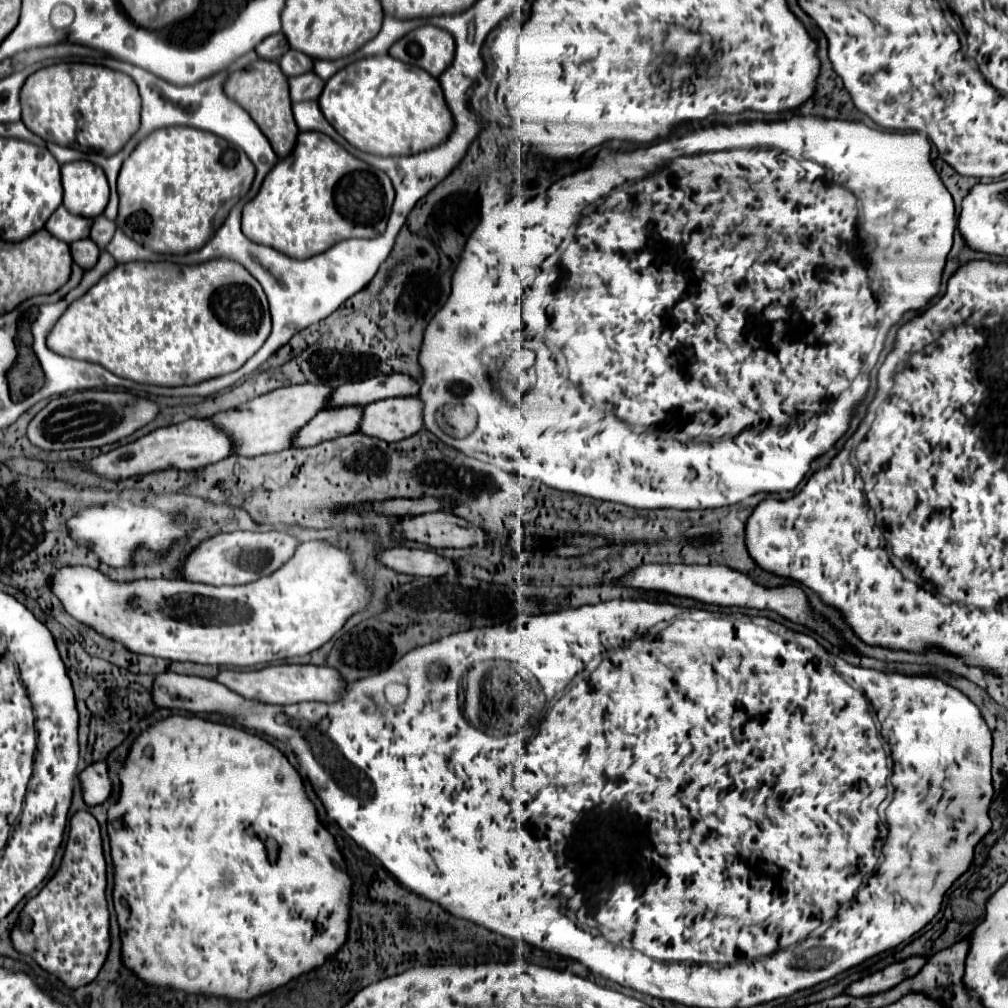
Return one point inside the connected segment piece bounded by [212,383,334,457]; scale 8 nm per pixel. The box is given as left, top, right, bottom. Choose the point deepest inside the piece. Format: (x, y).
(267, 424)

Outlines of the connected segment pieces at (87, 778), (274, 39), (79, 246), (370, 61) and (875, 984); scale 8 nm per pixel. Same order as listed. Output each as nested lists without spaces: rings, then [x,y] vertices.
[[[92,763],[80,773],[84,801],[88,807],[104,803],[112,795],[112,779],[106,763]]]
[[[276,33],[276,35],[270,35],[270,37],[266,37],[264,41],[260,41],[254,51],[256,51],[258,57],[262,57],[262,59],[278,61],[280,55],[284,55],[284,51],[288,51],[288,49],[290,49],[290,45],[288,45],[286,37],[284,37],[282,33]]]
[[[92,239],[74,241],[74,243],[70,245],[70,251],[72,251],[72,259],[74,259],[82,269],[94,267],[96,261],[98,261],[98,255],[100,255],[100,249],[98,249],[98,245],[96,245]]]
[[[390,55],[364,57],[340,69],[328,79],[318,103],[328,123],[350,145],[382,157],[414,155],[436,147],[454,125],[438,79]]]
[[[908,957],[908,959],[900,961],[900,963],[888,965],[886,969],[870,975],[870,977],[864,977],[864,979],[852,983],[844,993],[852,995],[852,997],[864,997],[864,995],[876,995],[880,991],[888,991],[896,983],[916,975],[922,969],[924,963],[926,963],[924,957]]]

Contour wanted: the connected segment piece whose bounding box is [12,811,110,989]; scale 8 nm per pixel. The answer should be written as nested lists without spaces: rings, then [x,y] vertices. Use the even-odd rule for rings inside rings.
[[[78,811],[70,821],[70,835],[60,869],[42,887],[42,891],[26,903],[20,913],[20,919],[12,931],[14,947],[22,953],[28,953],[42,969],[58,975],[72,989],[96,979],[110,949],[110,911],[106,901],[106,885],[106,859],[102,849],[100,825],[88,811]]]

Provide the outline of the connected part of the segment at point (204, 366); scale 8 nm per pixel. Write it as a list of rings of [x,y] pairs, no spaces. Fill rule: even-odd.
[[[220,257],[220,259],[200,263],[200,265],[178,265],[178,263],[172,263],[172,261],[156,261],[156,263],[152,263],[152,261],[132,261],[132,263],[126,263],[126,265],[116,265],[92,289],[88,289],[88,293],[84,293],[80,299],[72,301],[68,305],[64,315],[52,327],[46,343],[48,343],[48,349],[52,349],[58,355],[100,363],[102,367],[106,367],[114,375],[128,377],[132,381],[146,383],[146,385],[176,387],[176,385],[196,385],[196,383],[206,381],[210,377],[220,377],[220,375],[226,375],[226,373],[232,373],[232,371],[240,369],[264,345],[268,335],[270,335],[270,313],[268,313],[268,301],[266,301],[266,295],[264,295],[260,283],[240,263]]]

